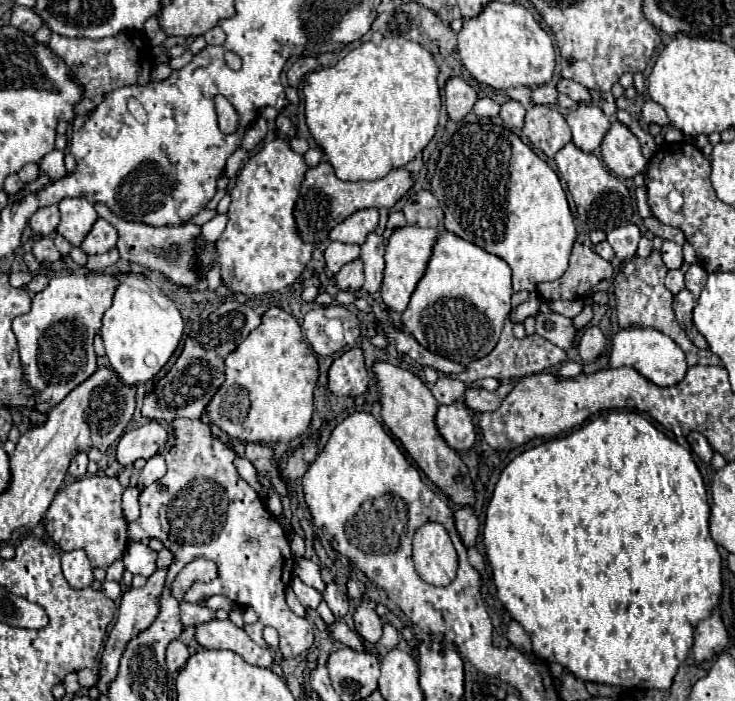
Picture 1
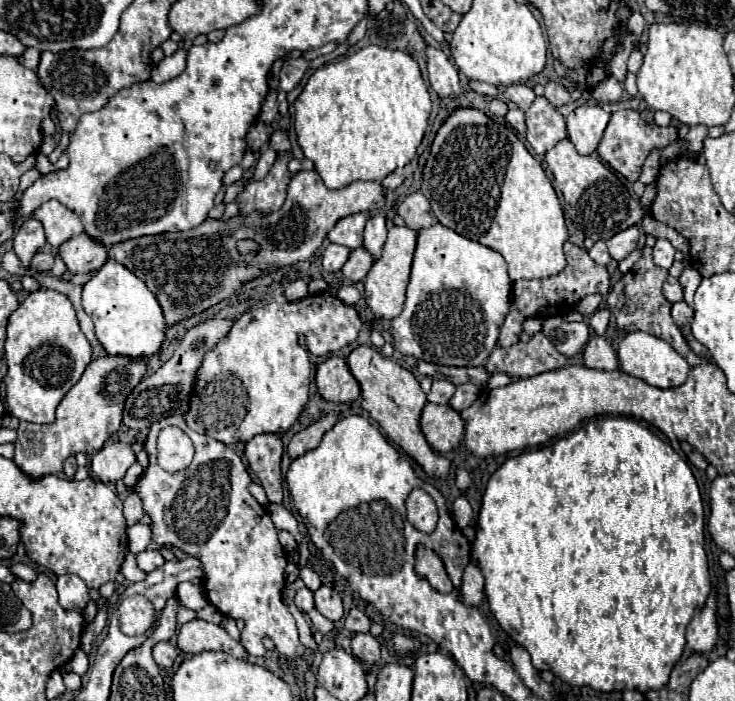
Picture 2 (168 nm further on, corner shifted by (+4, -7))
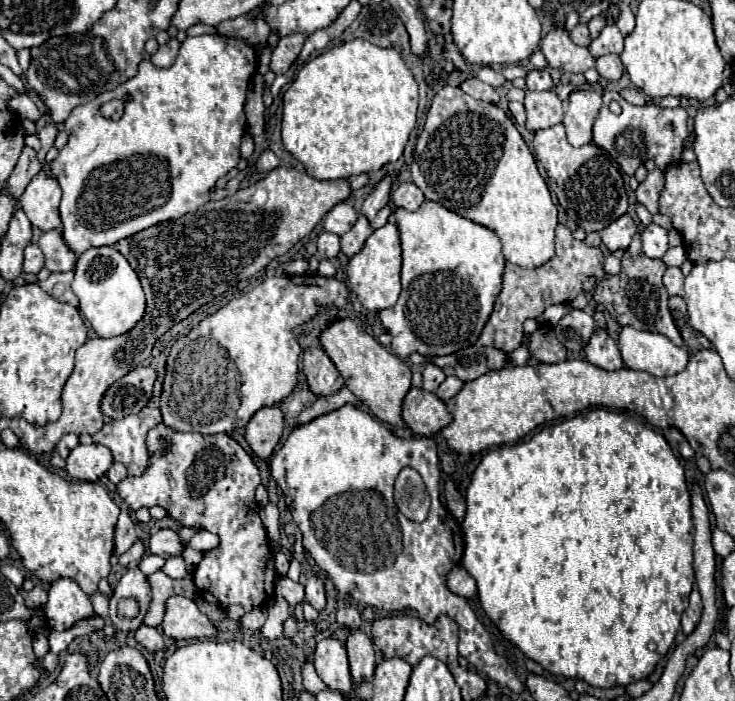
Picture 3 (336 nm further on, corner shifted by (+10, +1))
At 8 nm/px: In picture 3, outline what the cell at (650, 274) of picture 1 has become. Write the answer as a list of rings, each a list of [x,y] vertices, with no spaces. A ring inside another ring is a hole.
[[[635,234],[631,246],[625,250],[625,256],[621,258],[621,274],[603,278],[593,292],[593,298],[597,304],[603,304],[607,312],[621,324],[621,326],[633,326],[637,330],[645,332],[659,332],[667,336],[675,346],[683,346],[683,338],[675,326],[675,320],[671,316],[671,310],[667,306],[669,294],[665,292],[665,286],[661,282],[661,276],[665,272],[663,260],[651,260],[641,250],[641,236]]]

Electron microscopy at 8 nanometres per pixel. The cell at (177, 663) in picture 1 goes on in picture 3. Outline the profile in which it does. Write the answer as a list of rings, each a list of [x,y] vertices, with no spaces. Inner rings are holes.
[[[141,626],[137,632],[135,632],[135,640],[147,650],[147,652],[161,652],[165,648],[165,642],[163,642],[163,634],[157,630],[157,628],[151,628],[151,626]]]

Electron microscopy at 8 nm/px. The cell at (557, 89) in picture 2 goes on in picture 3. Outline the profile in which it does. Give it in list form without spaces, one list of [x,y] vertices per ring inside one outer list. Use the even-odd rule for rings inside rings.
[[[531,70],[527,74],[527,88],[529,90],[555,90],[549,70]]]

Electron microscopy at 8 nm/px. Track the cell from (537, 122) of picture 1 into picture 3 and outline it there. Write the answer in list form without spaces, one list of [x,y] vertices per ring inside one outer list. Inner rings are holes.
[[[527,90],[523,104],[525,104],[525,112],[527,112],[525,128],[529,132],[547,130],[547,128],[559,124],[563,118],[561,100],[557,98],[555,92],[531,92],[531,90]]]

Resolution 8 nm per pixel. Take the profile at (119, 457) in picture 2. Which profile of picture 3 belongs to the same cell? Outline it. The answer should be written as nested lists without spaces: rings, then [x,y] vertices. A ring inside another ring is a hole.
[[[79,444],[67,458],[67,474],[75,480],[95,482],[113,466],[113,452],[103,444]]]

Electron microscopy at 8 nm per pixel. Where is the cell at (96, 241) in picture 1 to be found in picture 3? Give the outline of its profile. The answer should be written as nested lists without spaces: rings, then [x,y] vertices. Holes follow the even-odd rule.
[[[49,230],[41,234],[39,248],[45,254],[45,268],[51,272],[71,272],[77,262],[77,254],[67,246],[59,230]]]

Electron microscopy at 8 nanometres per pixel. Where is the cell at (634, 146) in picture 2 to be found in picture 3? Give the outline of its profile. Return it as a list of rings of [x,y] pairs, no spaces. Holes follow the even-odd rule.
[[[619,92],[603,94],[603,108],[593,124],[593,144],[607,150],[627,176],[633,176],[637,166],[645,160],[655,160],[657,168],[681,160],[683,140],[687,138],[687,112],[683,108],[661,108],[657,104],[633,106],[625,102]]]

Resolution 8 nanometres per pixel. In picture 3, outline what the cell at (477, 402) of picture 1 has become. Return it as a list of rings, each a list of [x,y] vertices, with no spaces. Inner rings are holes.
[[[449,376],[439,388],[437,388],[437,396],[443,400],[443,402],[449,402],[453,396],[457,396],[457,392],[463,388],[463,380],[459,380],[457,376]]]

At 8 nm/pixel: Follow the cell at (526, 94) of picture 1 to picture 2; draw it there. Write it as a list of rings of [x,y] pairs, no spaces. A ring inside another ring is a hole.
[[[469,80],[469,85],[472,90],[480,95],[490,98],[495,98],[498,95],[498,88],[493,85],[475,80]]]

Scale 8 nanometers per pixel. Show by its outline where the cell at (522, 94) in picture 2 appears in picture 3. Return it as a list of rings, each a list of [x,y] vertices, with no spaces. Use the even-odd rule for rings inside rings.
[[[479,68],[475,76],[477,76],[481,82],[485,82],[485,84],[489,84],[489,86],[493,86],[493,88],[499,88],[499,86],[503,86],[503,84],[507,82],[507,78],[505,78],[501,72],[493,70],[493,68]]]

